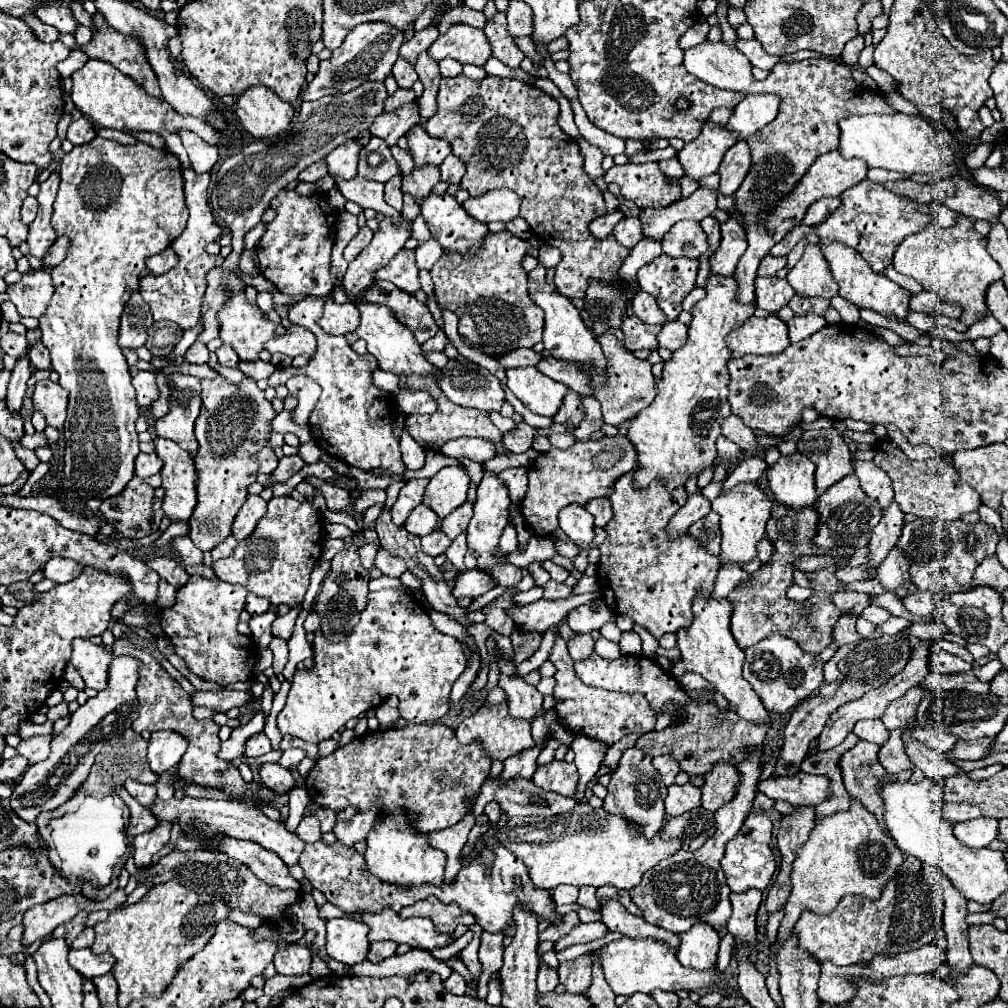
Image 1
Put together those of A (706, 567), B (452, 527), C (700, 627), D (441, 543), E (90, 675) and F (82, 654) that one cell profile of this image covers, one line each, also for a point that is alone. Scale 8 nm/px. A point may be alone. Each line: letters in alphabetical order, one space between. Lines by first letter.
A
B
C
D
E F

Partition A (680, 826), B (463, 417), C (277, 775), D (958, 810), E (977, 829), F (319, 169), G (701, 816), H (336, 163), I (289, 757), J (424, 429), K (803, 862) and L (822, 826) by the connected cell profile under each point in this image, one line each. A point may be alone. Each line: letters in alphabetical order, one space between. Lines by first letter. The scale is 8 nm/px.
A G
B J
C
D
E
F
H
I
K L

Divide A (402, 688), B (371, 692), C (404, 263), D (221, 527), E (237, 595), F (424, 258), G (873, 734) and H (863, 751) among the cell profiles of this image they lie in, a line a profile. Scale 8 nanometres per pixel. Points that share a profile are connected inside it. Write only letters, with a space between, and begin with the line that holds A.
A B
C
D
E
F
G
H

